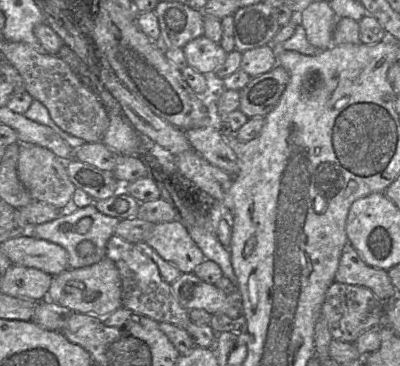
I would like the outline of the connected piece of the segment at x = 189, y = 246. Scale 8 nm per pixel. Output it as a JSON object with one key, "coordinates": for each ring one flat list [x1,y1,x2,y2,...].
{"coordinates":[[180,219,155,224,145,242,181,273,193,273,205,260]]}

